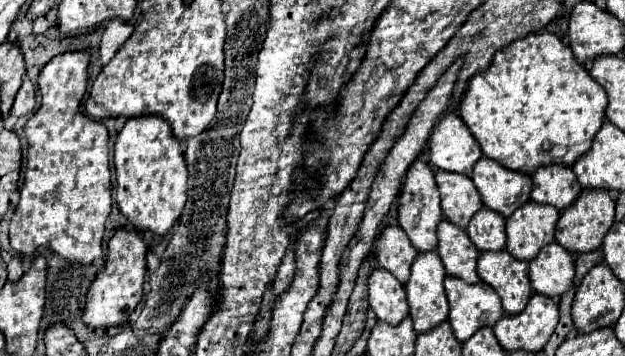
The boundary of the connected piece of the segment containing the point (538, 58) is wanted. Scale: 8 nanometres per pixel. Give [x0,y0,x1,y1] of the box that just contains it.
[458,33,606,175]

